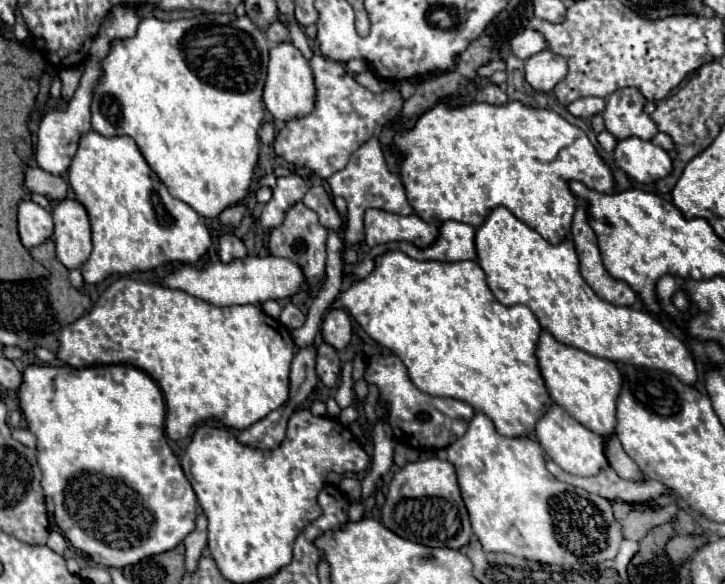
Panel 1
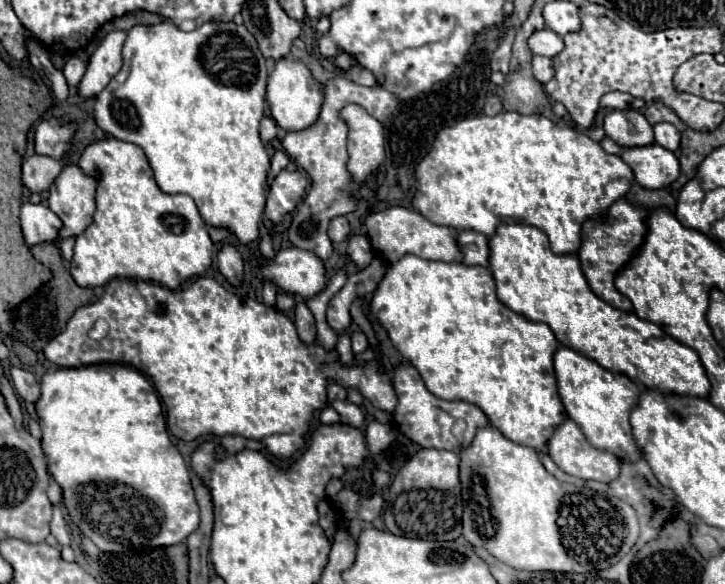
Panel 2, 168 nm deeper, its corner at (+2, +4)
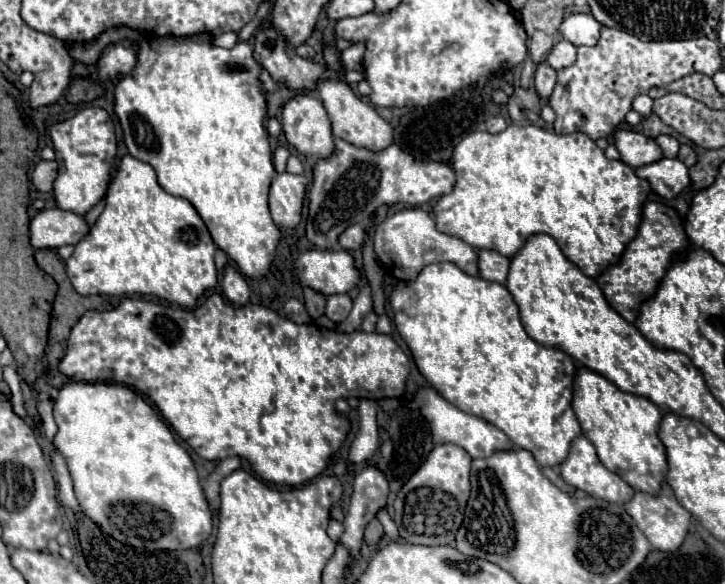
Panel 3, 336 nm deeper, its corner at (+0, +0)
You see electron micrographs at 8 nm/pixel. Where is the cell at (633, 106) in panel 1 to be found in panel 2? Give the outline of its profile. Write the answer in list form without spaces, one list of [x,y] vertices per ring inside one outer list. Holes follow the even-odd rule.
[[[635,109],[611,111],[605,115],[603,129],[619,147],[637,147],[653,143],[653,127],[645,121],[643,113]]]

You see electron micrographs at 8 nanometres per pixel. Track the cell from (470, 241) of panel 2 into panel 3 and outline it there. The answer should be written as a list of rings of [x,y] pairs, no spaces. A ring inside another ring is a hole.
[[[479,249],[477,255],[479,255],[479,275],[487,281],[505,283],[507,271],[509,271],[509,259],[489,249]]]

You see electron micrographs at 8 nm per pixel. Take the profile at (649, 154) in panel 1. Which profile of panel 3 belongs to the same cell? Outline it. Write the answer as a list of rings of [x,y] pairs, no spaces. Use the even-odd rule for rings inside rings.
[[[659,159],[655,163],[637,167],[635,173],[645,179],[651,189],[661,195],[663,199],[677,197],[687,185],[689,185],[689,173],[687,165],[681,159]]]

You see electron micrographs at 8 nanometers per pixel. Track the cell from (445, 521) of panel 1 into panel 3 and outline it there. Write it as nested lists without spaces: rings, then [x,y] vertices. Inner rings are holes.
[[[435,445],[425,463],[401,487],[393,501],[393,521],[399,537],[417,545],[453,545],[469,499],[471,457],[457,445]]]

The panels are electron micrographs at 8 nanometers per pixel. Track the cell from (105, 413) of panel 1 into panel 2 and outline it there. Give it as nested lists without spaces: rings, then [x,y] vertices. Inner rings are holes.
[[[97,363],[89,367],[77,367],[77,369],[53,369],[43,375],[41,381],[41,399],[37,401],[37,413],[39,413],[39,425],[43,431],[43,451],[47,455],[49,469],[53,473],[53,479],[61,485],[63,489],[63,499],[65,507],[77,525],[81,533],[85,533],[101,551],[105,553],[119,553],[127,549],[145,549],[145,547],[169,547],[175,543],[185,541],[193,531],[199,529],[199,507],[195,501],[193,485],[191,485],[191,475],[185,465],[185,459],[177,451],[177,447],[171,443],[167,425],[165,425],[165,415],[161,401],[153,389],[153,385],[133,367],[119,365],[119,363]]]

